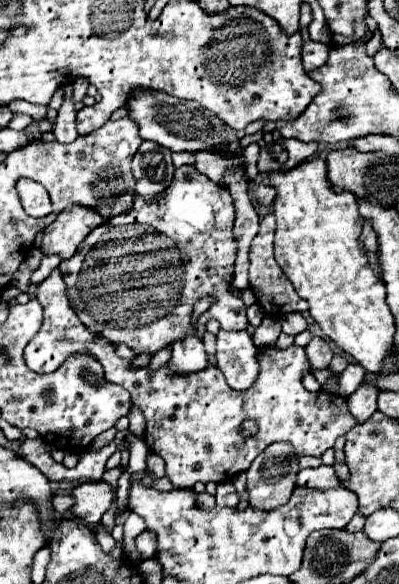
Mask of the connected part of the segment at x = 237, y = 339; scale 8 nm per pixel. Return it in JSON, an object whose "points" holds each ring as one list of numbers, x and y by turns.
{"points":[[248,331,216,333,216,363,224,373,228,385,236,391,252,387,260,365,256,365,256,347]]}

